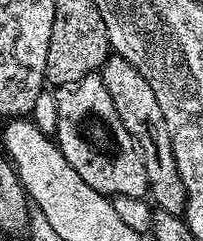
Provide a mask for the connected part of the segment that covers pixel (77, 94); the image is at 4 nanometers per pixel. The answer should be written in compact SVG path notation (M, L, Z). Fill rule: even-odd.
M100 75L84 76L79 82L62 84L55 92L58 102L58 128L55 133L63 158L71 162L71 170L107 197L140 196L149 190L147 170L143 170L141 155L133 144L131 134L119 122L111 94L103 86Z

